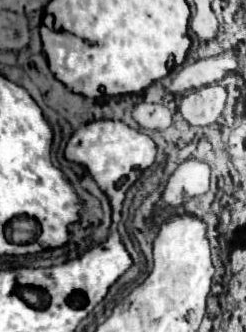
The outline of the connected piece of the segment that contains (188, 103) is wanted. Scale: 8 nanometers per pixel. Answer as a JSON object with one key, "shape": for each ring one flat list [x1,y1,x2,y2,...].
{"shape":[[200,88,196,92,186,94,180,100,178,112,190,126,210,126,220,118,224,102,226,102,224,88]]}

